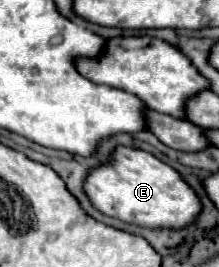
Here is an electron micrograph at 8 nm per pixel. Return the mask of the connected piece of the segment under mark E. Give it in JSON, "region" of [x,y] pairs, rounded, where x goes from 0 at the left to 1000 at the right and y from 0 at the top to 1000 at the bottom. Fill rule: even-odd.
{"region":[[[539,551],[502,618],[466,618],[402,655],[393,723],[420,768],[475,805],[667,858],[822,865],[868,850],[922,790],[904,730],[831,655],[648,558]]]}

